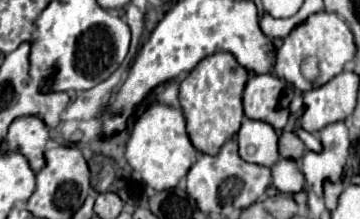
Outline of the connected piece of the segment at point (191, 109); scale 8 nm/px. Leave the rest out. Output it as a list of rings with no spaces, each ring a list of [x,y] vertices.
[[[231,53],[209,55],[189,75],[183,77],[179,87],[179,101],[187,121],[187,133],[195,149],[207,155],[217,155],[221,145],[227,139],[235,137],[243,121],[241,95],[247,79],[249,79],[249,71],[237,65]]]

